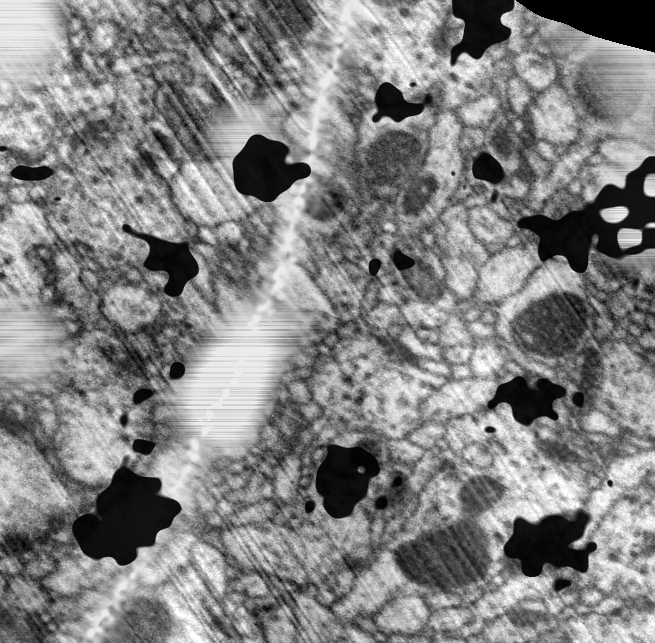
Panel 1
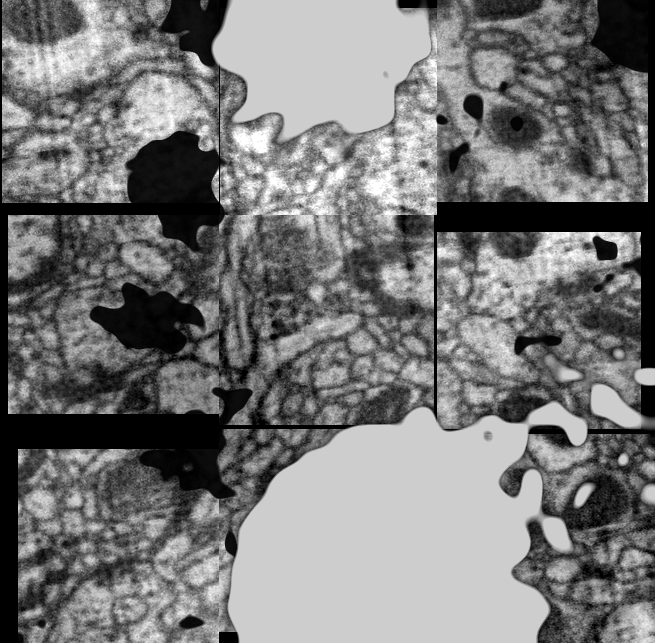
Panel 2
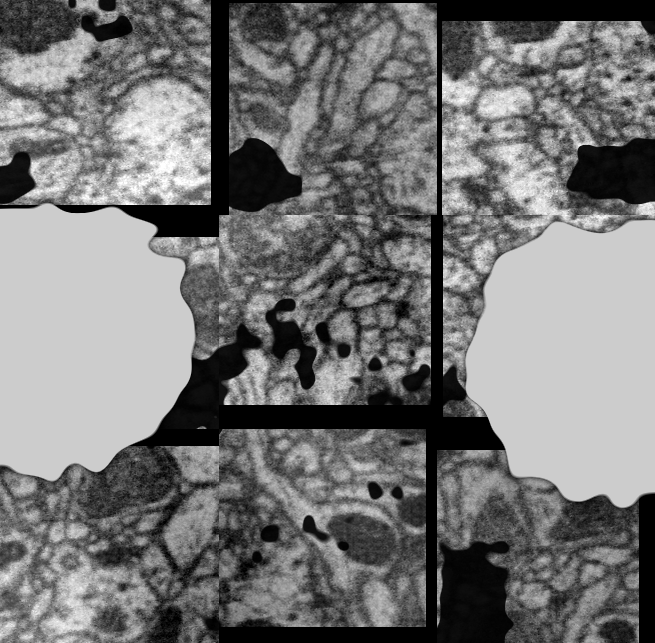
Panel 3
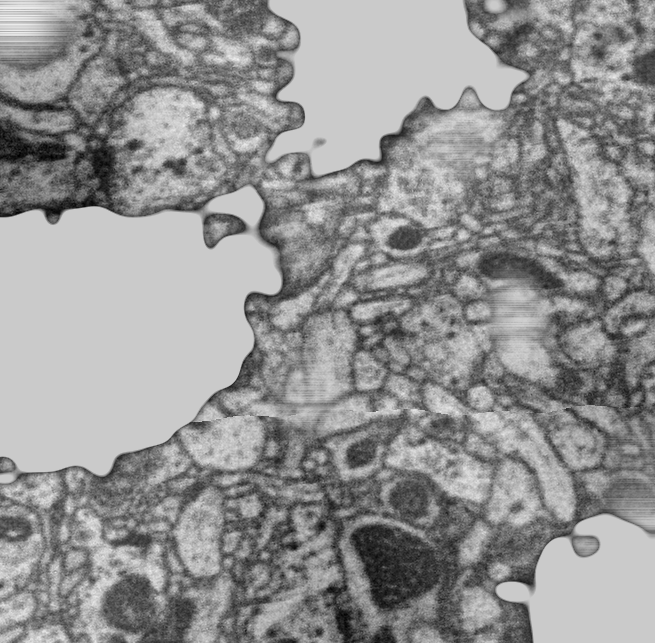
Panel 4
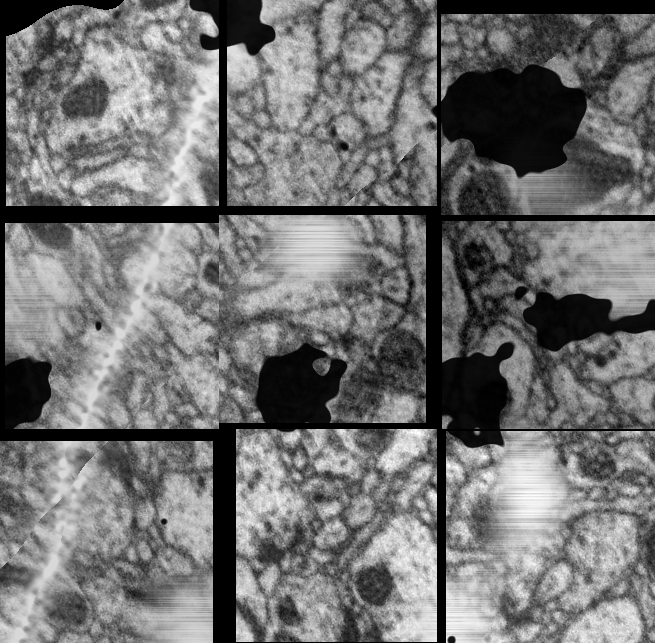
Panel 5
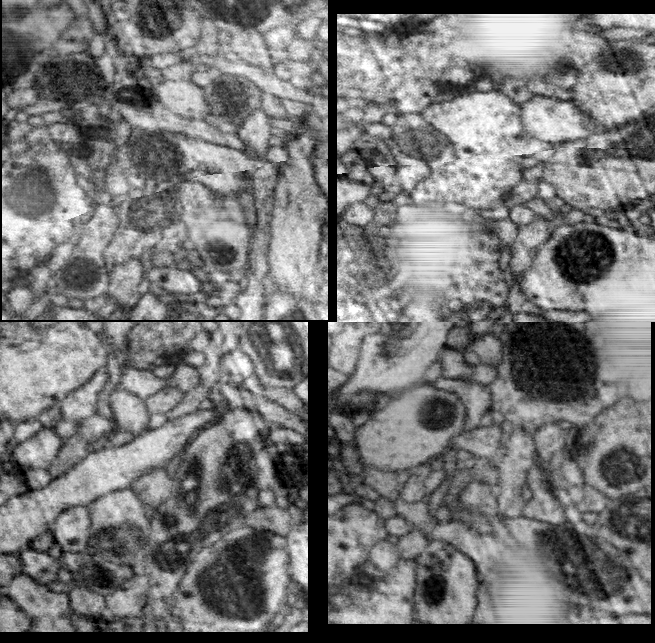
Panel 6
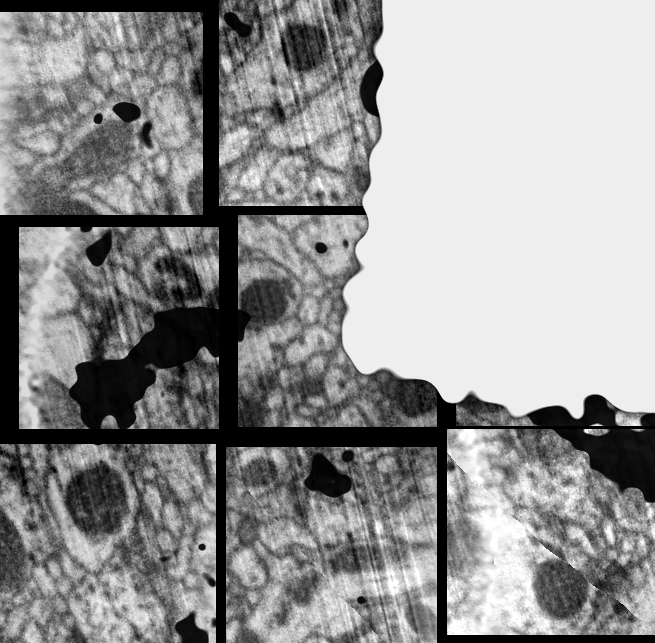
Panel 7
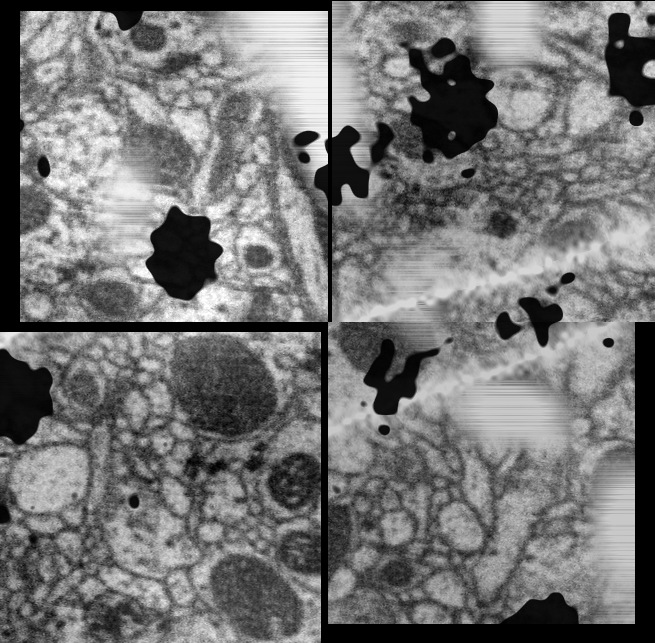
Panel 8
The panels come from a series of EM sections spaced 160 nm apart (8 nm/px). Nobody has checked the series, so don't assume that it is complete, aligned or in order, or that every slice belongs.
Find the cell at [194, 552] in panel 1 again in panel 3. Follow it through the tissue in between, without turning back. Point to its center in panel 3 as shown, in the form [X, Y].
[302, 46]

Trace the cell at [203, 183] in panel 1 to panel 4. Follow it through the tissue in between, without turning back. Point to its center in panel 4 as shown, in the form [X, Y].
[219, 432]

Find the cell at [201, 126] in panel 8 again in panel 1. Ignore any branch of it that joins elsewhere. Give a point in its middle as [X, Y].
[410, 615]

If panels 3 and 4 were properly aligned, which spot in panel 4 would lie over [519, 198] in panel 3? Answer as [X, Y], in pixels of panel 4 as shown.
[498, 179]

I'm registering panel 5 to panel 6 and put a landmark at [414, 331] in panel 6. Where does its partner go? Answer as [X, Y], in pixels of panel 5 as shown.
[392, 389]

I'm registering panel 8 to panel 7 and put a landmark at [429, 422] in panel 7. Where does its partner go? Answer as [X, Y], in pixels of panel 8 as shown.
[587, 469]

